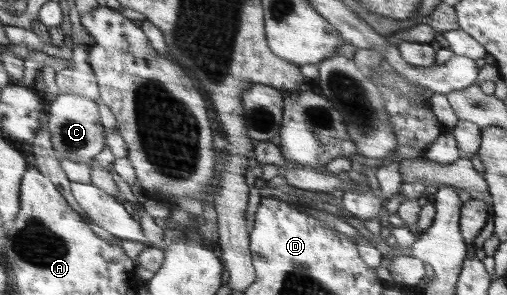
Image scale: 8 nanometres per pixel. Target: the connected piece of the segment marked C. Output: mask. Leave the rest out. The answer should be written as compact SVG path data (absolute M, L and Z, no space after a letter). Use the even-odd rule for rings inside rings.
M60 93L56 101L49 105L50 126L52 138L56 150L61 154L62 158L77 161L79 163L94 163L96 157L101 155L108 146L109 130L101 123L101 111L99 111L100 101L89 99L84 95L63 94Z

